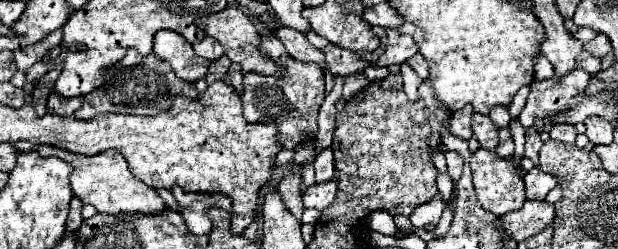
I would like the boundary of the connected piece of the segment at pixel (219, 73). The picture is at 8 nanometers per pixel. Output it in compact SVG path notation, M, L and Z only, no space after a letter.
M222 55L222 57L216 59L216 61L212 61L212 63L210 63L210 69L208 69L208 75L204 77L206 83L210 85L210 83L214 83L214 81L220 81L220 79L228 73L230 63L232 63L232 61L230 61L226 55Z

